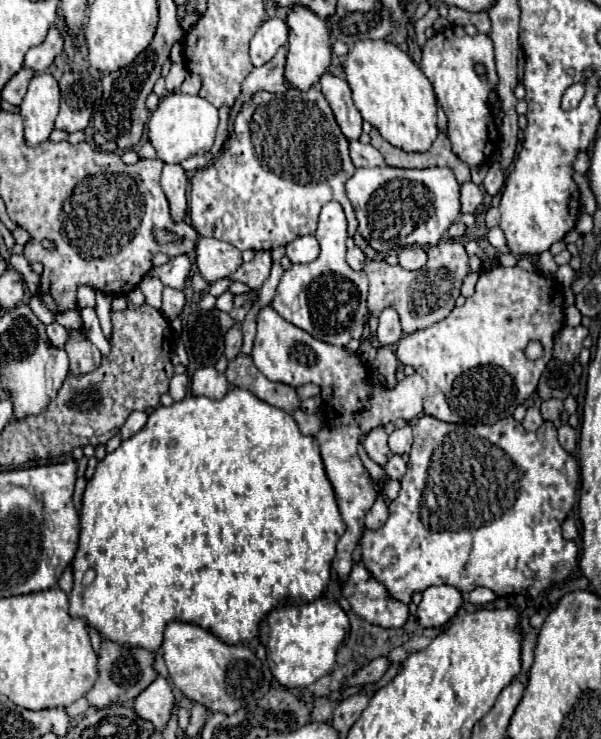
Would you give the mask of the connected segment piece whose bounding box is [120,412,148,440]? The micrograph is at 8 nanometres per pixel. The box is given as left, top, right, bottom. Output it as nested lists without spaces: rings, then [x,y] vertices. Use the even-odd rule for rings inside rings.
[[[132,412],[132,414],[128,416],[128,420],[126,420],[126,424],[124,424],[122,430],[120,430],[122,440],[128,440],[128,438],[134,436],[138,430],[142,430],[142,426],[146,424],[146,420],[148,420],[148,414],[146,414],[146,412]]]

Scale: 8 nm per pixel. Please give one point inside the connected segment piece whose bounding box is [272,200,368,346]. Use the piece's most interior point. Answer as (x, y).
(327, 298)

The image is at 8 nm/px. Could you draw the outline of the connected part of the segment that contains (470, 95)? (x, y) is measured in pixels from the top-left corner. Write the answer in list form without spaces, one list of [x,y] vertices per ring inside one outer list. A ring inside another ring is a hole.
[[[450,26],[446,30],[438,32],[436,36],[432,36],[426,42],[426,46],[422,50],[420,68],[426,74],[426,78],[432,82],[436,98],[438,98],[440,106],[444,108],[444,112],[448,116],[448,138],[450,138],[450,144],[452,144],[452,152],[462,162],[466,162],[470,168],[480,166],[482,162],[486,162],[492,156],[492,152],[496,150],[496,144],[498,144],[498,128],[496,128],[492,112],[488,108],[488,94],[498,84],[498,75],[496,68],[494,68],[494,48],[492,48],[490,36],[480,34],[480,32],[476,36],[468,36],[462,26]],[[476,64],[486,66],[486,74],[484,76],[478,76],[478,72],[474,70]]]

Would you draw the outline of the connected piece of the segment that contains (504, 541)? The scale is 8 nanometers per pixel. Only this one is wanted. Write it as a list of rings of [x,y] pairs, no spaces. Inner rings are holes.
[[[424,414],[422,418],[418,418],[418,422],[412,428],[414,428],[414,444],[410,450],[408,470],[406,470],[404,478],[400,480],[400,484],[402,484],[400,496],[388,504],[390,518],[378,530],[364,530],[364,536],[360,538],[362,560],[364,560],[366,568],[372,572],[372,576],[376,576],[388,588],[390,596],[396,596],[396,600],[408,604],[412,600],[412,592],[416,592],[416,590],[422,592],[430,586],[450,584],[462,596],[466,596],[476,586],[486,586],[486,588],[492,588],[492,592],[496,592],[496,596],[522,594],[526,598],[536,600],[536,598],[544,596],[552,584],[564,582],[570,574],[576,572],[576,568],[578,568],[578,546],[574,542],[568,542],[562,538],[562,522],[572,512],[574,502],[576,502],[576,486],[578,486],[578,478],[580,478],[578,476],[578,462],[572,454],[568,454],[560,446],[558,432],[556,432],[556,426],[552,422],[544,422],[536,432],[528,432],[512,416],[506,416],[504,420],[498,420],[492,426],[478,424],[474,428],[466,428],[462,424],[448,424],[448,422],[442,422],[438,418]]]

